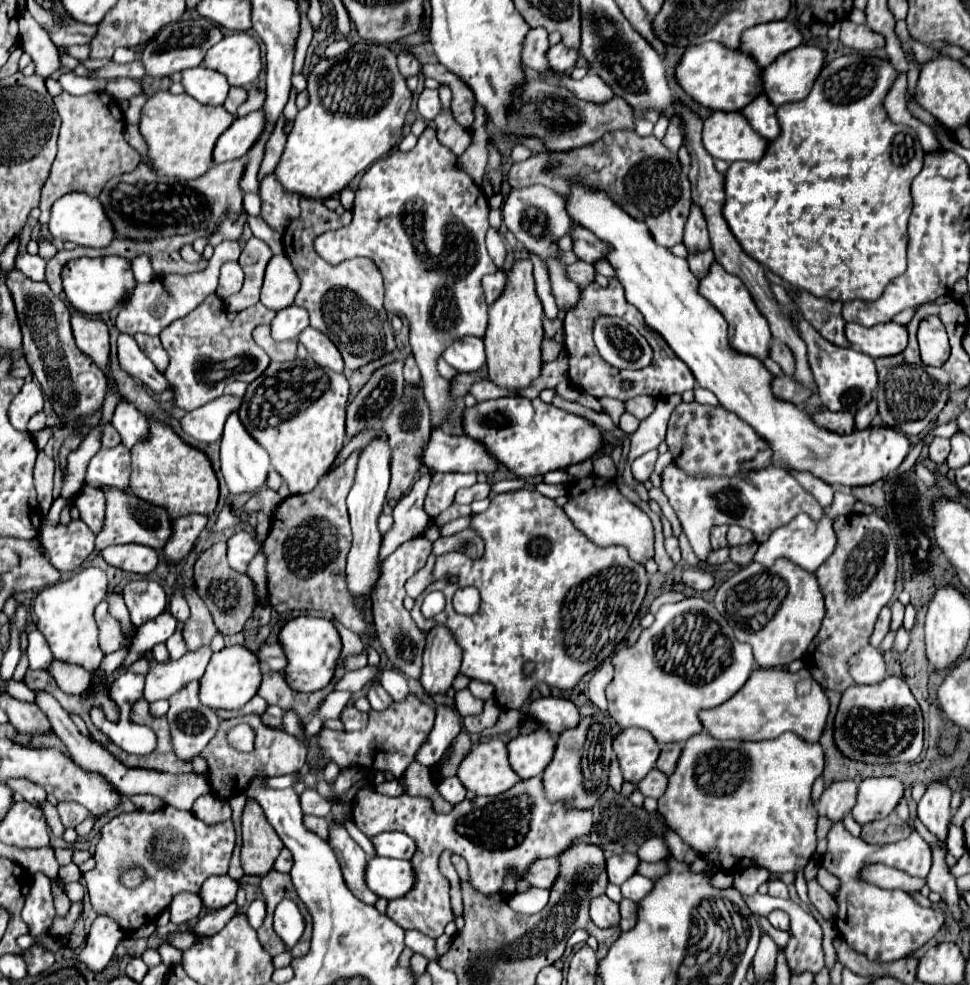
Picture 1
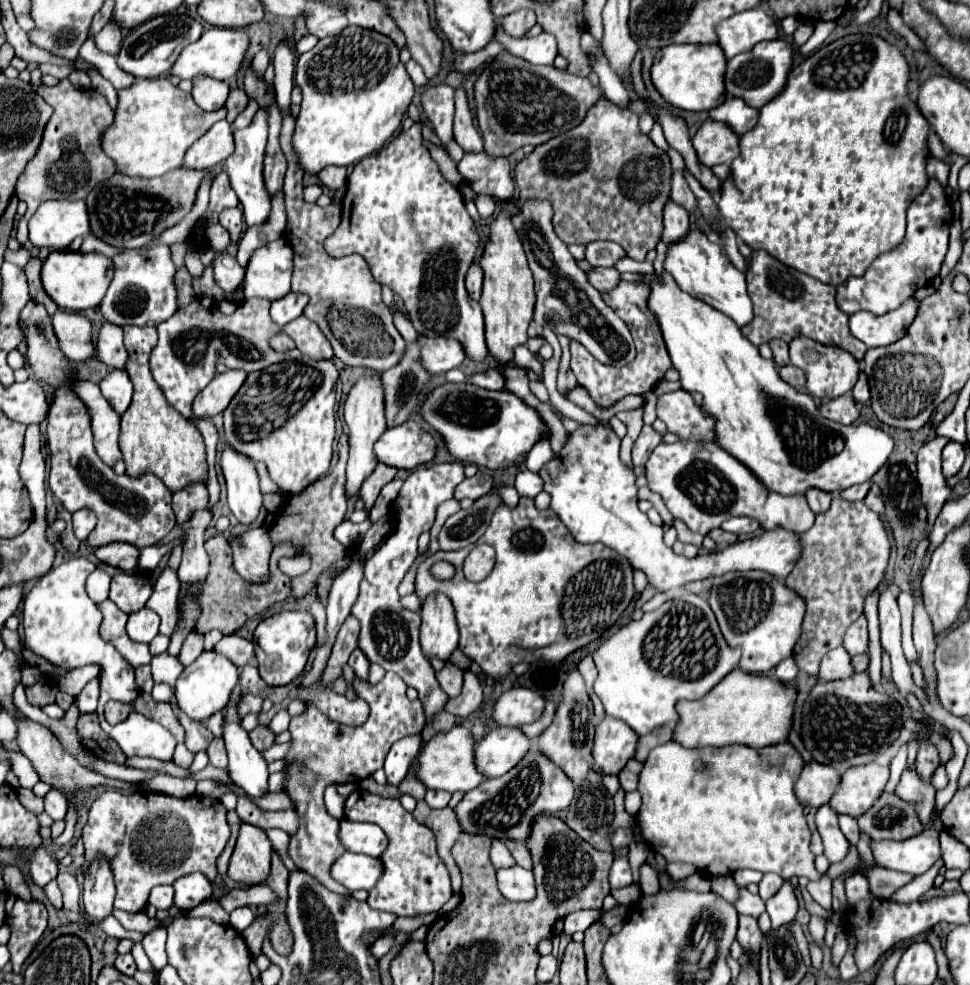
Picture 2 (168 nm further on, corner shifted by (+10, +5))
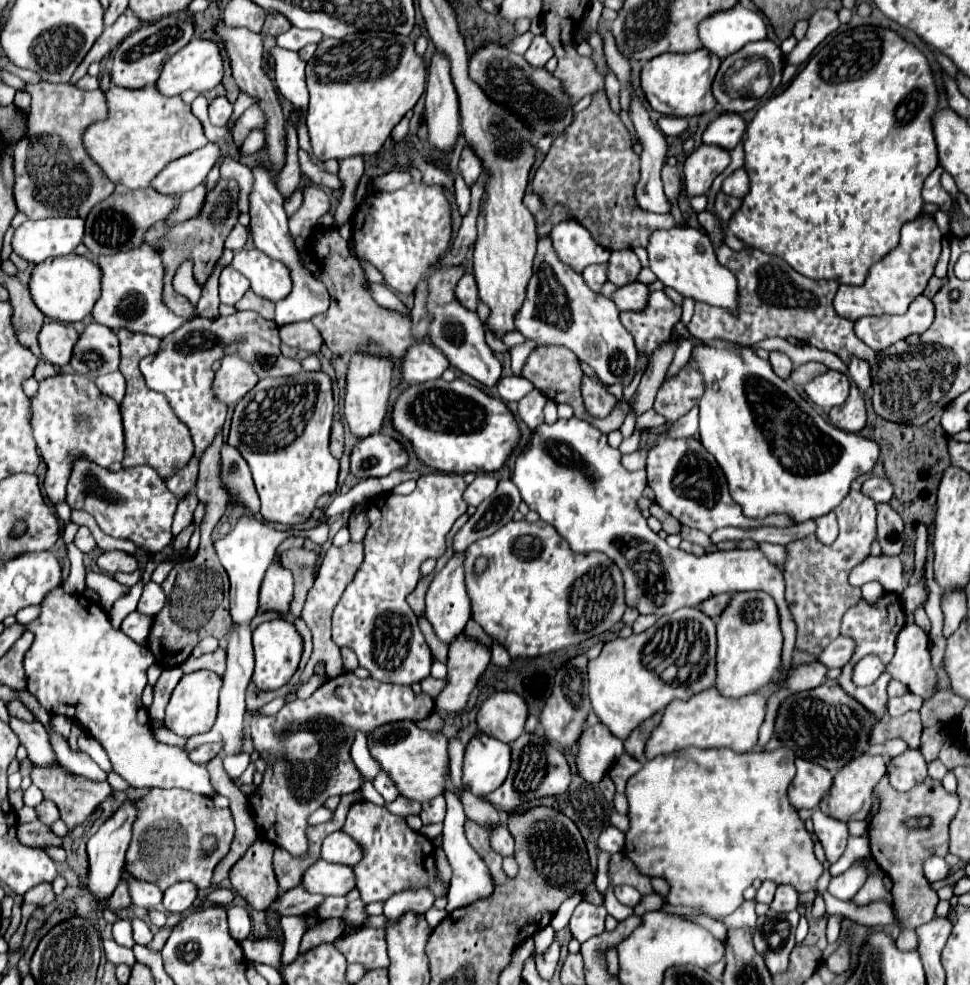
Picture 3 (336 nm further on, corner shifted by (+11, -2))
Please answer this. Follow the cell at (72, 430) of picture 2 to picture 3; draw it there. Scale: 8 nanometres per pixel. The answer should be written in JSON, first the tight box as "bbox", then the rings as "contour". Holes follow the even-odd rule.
{"bbox":[66,458,178,552],"contour":[[[76,458],[66,486],[66,502],[72,510],[92,514],[100,530],[112,538],[132,540],[136,546],[160,552],[172,542],[172,518],[178,498],[170,494],[166,482],[150,466],[122,468],[120,472],[106,470],[88,458]]]}

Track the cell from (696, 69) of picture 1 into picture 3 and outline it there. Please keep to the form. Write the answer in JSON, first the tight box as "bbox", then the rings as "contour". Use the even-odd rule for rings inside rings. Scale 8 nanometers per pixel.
{"bbox":[640,48,722,118],"contour":[[[704,48],[686,54],[666,52],[648,60],[640,72],[640,84],[648,104],[660,114],[680,116],[680,118],[690,118],[714,110],[716,98],[712,94],[712,80],[720,68],[720,62],[722,60],[716,58],[716,54]]]}

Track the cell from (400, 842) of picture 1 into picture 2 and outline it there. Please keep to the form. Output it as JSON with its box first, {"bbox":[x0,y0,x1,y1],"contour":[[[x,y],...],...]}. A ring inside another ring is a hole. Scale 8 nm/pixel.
{"bbox":[339,819,387,857],"contour":[[[343,819],[339,823],[339,841],[345,851],[365,853],[371,857],[379,857],[387,847],[385,833],[373,823],[353,823]]]}

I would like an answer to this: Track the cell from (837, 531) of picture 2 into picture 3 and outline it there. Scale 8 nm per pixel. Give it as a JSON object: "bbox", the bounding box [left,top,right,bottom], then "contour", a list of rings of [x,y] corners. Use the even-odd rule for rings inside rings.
{"bbox":[786,490,876,656],"contour":[[[850,490],[848,498],[836,506],[840,534],[832,546],[818,542],[814,534],[786,544],[786,602],[796,622],[796,650],[820,656],[824,646],[840,636],[842,616],[848,608],[860,602],[860,588],[848,582],[848,574],[854,566],[870,556],[870,546],[876,540],[876,502],[858,490]]]}

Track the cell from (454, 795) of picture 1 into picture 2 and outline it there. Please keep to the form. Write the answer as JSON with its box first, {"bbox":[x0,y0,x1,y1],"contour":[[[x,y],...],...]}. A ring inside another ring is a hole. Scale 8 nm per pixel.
{"bbox":[425,791,451,809],"contour":[[[427,791],[425,795],[425,803],[433,809],[443,809],[449,803],[449,799],[451,799],[451,793],[447,791]]]}

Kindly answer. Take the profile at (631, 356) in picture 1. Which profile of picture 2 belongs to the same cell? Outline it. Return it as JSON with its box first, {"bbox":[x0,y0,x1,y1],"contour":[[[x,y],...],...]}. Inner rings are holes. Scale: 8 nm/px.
{"bbox":[513,201,635,367],"contour":[[[515,201],[521,207],[521,213],[513,217],[513,225],[521,237],[521,243],[525,247],[527,259],[529,259],[529,267],[533,271],[535,277],[535,309],[533,309],[533,321],[549,331],[553,331],[555,335],[563,335],[567,339],[579,341],[599,363],[603,365],[611,365],[611,367],[625,367],[635,359],[635,345],[633,345],[633,337],[625,325],[623,319],[619,319],[611,307],[603,301],[601,293],[589,283],[587,273],[577,265],[577,261],[573,259],[573,255],[569,253],[567,245],[557,237],[557,233],[553,231],[551,225],[551,205],[547,201],[527,201],[525,205],[521,205],[521,201]]]}

